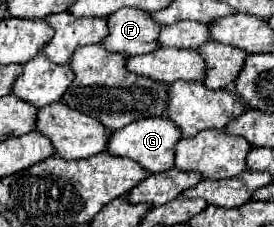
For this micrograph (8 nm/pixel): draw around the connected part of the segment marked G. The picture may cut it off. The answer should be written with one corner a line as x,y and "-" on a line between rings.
147,117
123,127
121,131
113,131
109,139
109,151
119,157
129,157
137,161
143,169
151,173
163,173
175,165
175,145
183,137
181,129
167,117

